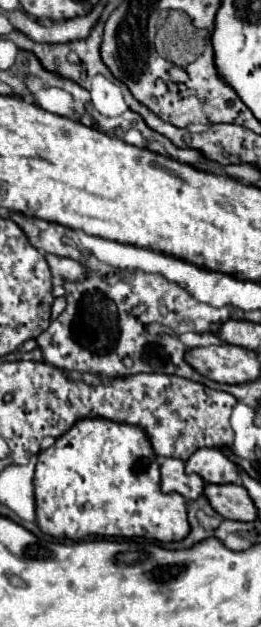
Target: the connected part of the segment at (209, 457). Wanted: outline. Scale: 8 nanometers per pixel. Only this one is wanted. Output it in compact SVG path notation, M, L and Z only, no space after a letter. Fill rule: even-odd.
M198 449L186 461L186 473L200 475L206 483L236 483L238 465L218 449Z

